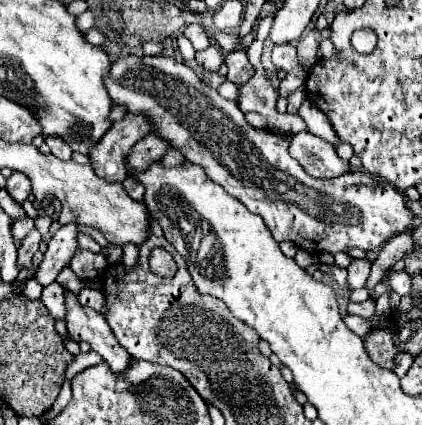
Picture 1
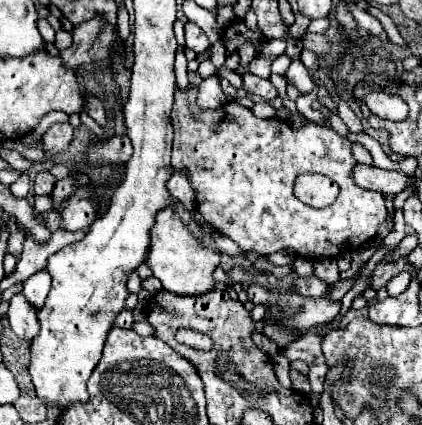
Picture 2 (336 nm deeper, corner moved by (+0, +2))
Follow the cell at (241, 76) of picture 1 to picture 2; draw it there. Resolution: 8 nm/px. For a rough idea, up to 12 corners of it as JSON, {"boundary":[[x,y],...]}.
{"boundary":[[244,74],[244,90],[264,100],[278,96],[270,80]]}

